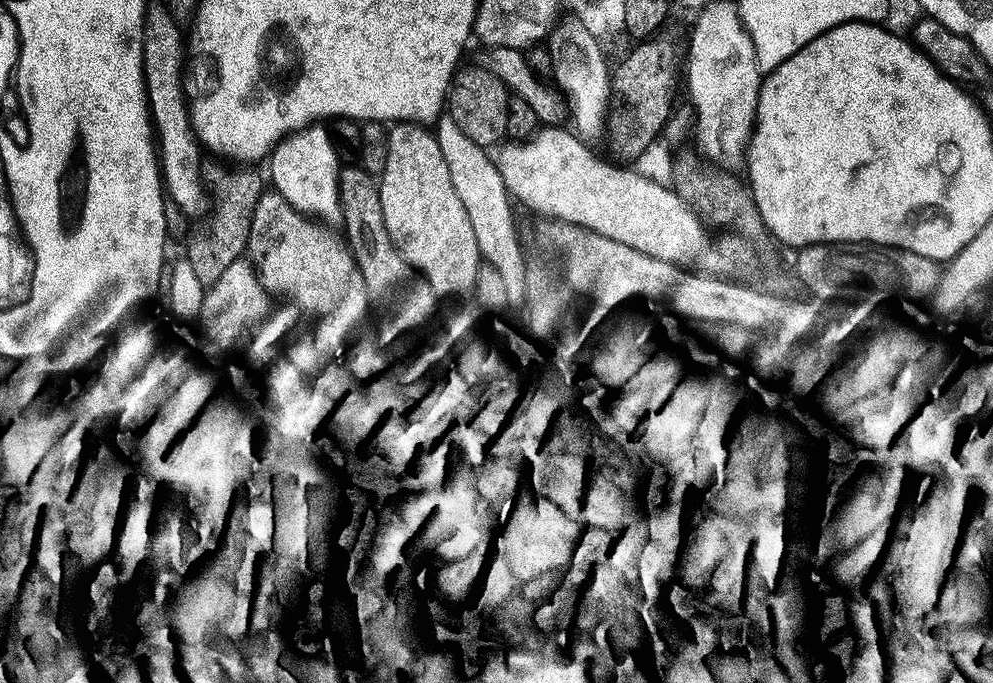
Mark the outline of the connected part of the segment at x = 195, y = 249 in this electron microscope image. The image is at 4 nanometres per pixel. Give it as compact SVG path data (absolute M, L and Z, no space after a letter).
M206 156L201 159L201 180L208 185L211 210L207 219L208 225L188 244L186 259L194 266L194 274L206 286L211 286L222 274L230 262L245 255L250 238L250 222L258 198L266 190L261 176L250 166L235 166L224 163L221 159Z

